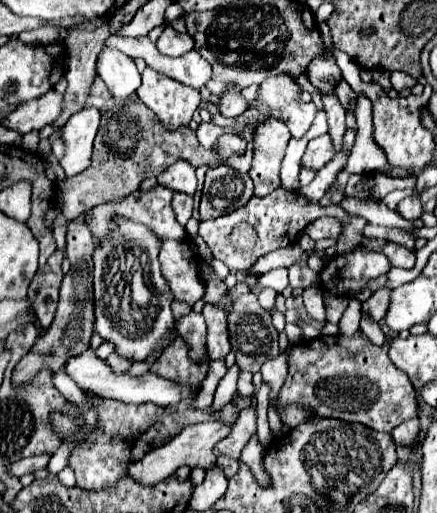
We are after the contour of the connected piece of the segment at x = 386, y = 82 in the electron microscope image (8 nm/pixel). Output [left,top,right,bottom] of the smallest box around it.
[371,68,391,94]

